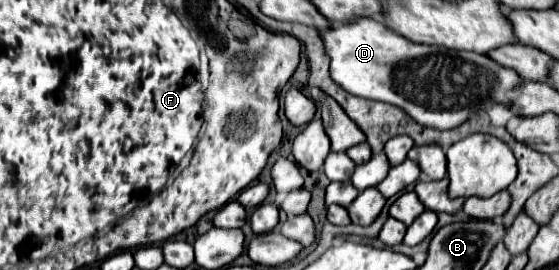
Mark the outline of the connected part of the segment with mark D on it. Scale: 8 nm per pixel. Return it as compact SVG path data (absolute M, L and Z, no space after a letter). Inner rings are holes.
M361 17L353 23L333 25L333 29L321 31L321 37L327 47L327 55L331 57L331 77L337 85L341 85L347 93L363 99L383 101L403 109L415 123L431 129L455 129L463 125L471 115L483 109L487 103L499 103L509 107L515 99L515 89L523 83L521 75L509 67L495 63L489 55L455 51L447 47L431 47L419 45L403 35L397 35L393 29L385 27L385 23Z

